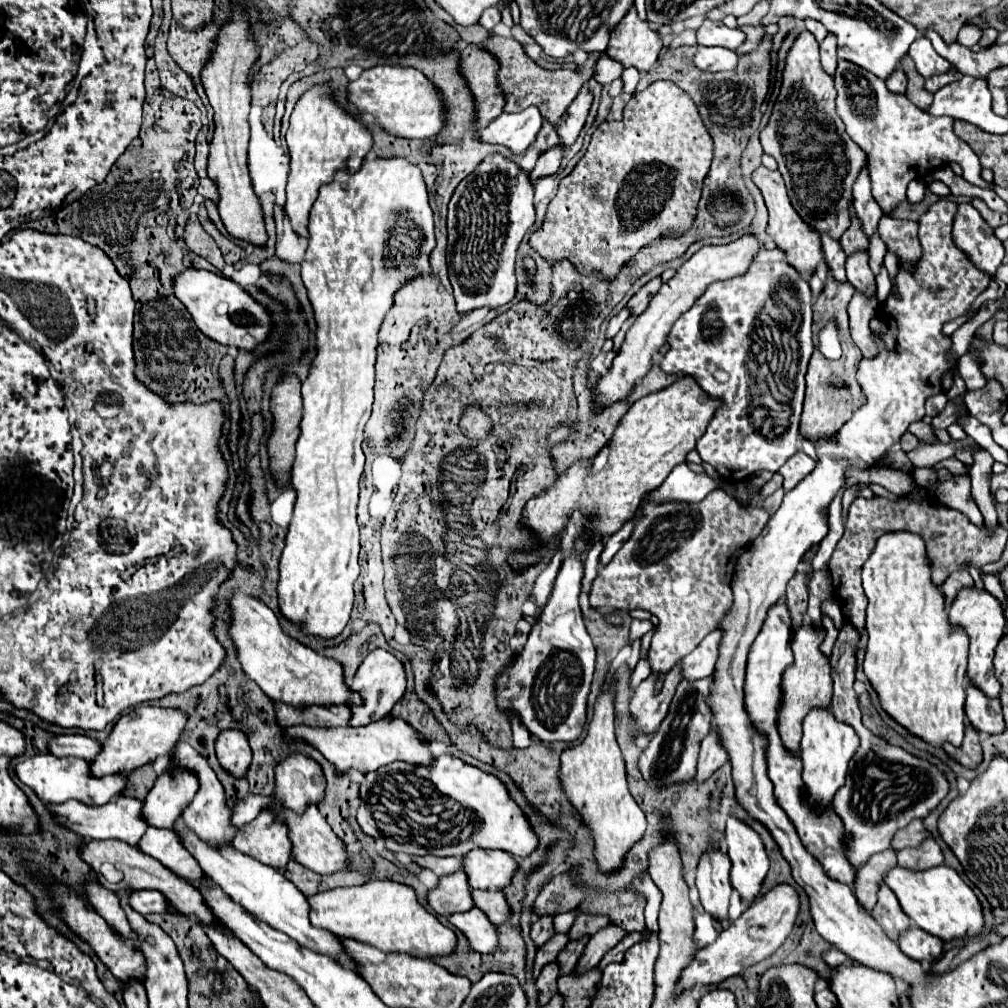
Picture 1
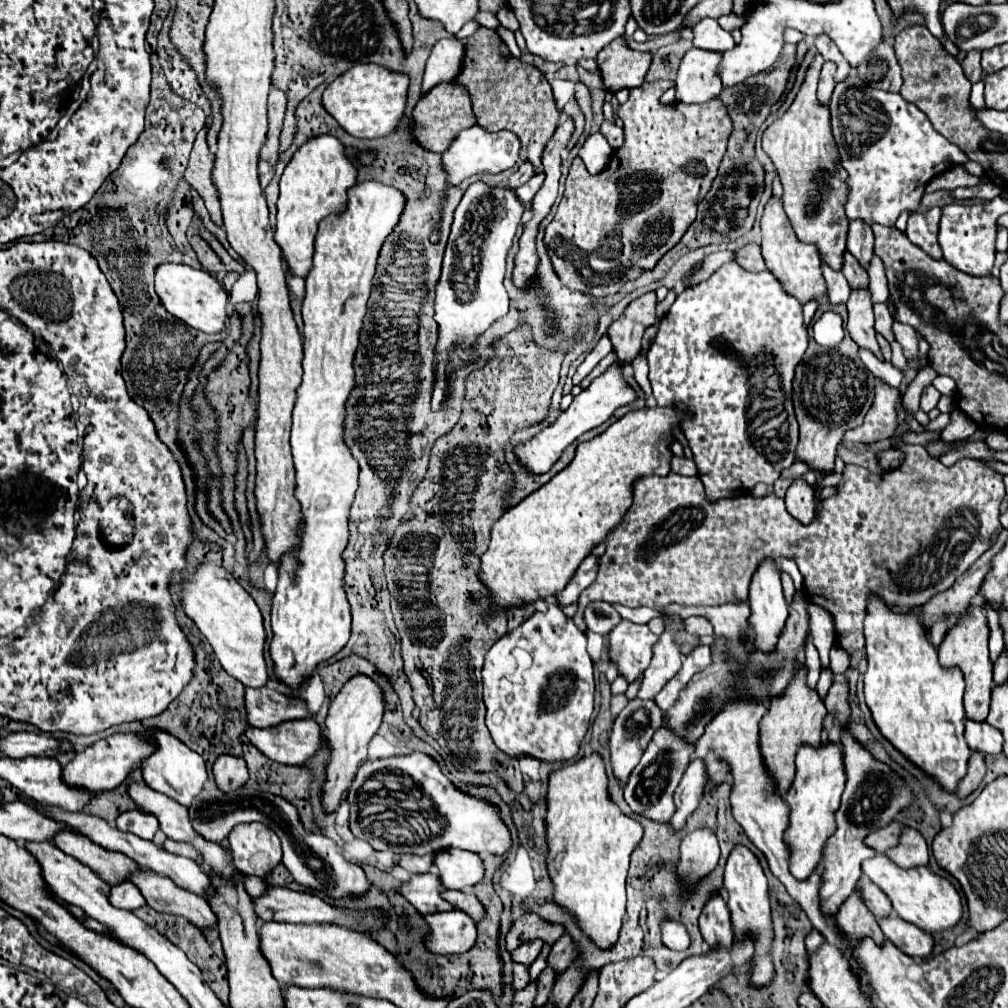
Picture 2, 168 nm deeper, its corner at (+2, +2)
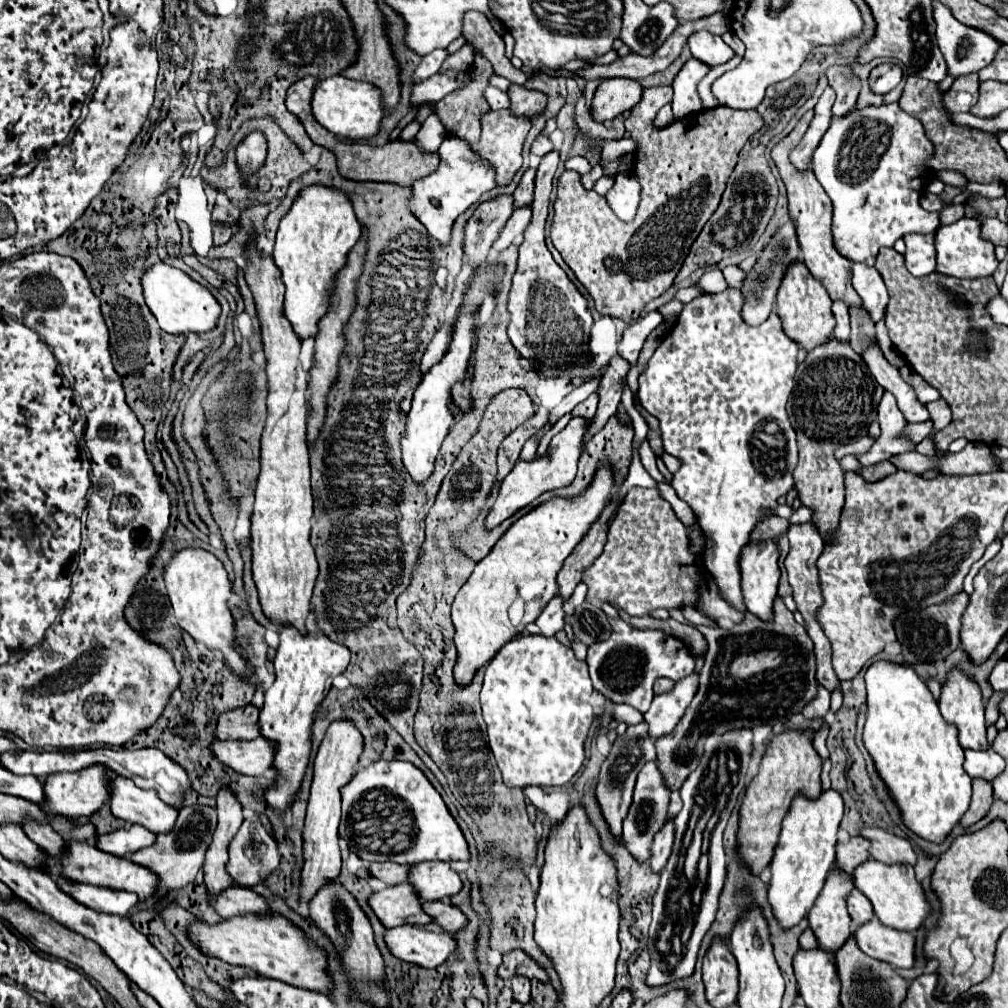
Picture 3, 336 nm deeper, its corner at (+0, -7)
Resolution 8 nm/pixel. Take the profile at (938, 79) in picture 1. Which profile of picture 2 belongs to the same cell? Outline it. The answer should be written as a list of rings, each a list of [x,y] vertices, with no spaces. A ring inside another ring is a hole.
[[[970,51],[966,55],[966,59],[962,61],[962,69],[964,69],[964,75],[970,83],[976,83],[980,81],[982,77],[982,67],[980,67],[980,51]]]

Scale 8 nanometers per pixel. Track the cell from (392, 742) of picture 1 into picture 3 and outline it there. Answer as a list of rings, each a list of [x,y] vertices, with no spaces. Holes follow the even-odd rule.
[[[256,738],[250,742],[240,742],[240,740],[226,740],[226,742],[214,742],[212,744],[214,756],[230,766],[232,770],[248,776],[272,776],[272,742],[264,742],[264,738]]]

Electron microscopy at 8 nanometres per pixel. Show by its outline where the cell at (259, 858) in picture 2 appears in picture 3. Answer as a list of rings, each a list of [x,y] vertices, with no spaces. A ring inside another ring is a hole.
[[[244,812],[244,822],[230,842],[228,872],[240,886],[264,882],[280,864],[278,844],[264,830],[252,812]]]

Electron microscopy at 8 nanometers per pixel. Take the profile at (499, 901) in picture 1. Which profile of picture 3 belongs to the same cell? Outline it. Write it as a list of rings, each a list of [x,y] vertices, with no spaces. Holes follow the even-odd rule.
[[[436,900],[436,902],[424,902],[424,910],[428,914],[432,914],[434,920],[446,932],[450,932],[450,934],[456,934],[458,930],[462,930],[462,928],[468,926],[466,914],[458,906],[450,904],[450,902],[440,902],[440,900]]]

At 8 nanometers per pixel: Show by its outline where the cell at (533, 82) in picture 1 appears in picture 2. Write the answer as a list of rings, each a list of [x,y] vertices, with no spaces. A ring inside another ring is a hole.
[[[480,27],[468,37],[468,51],[456,81],[470,95],[476,125],[490,133],[502,129],[516,133],[522,141],[520,159],[532,163],[534,175],[542,173],[540,155],[560,119],[560,111],[556,109],[556,101],[546,77],[536,67],[526,65],[516,57],[502,61],[502,55],[498,53],[498,33]]]

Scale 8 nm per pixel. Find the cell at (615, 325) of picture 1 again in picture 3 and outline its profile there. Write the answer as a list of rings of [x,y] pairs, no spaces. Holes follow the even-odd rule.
[[[594,376],[594,378],[588,378],[582,386],[578,386],[578,388],[574,388],[552,412],[550,412],[550,422],[554,424],[562,414],[566,414],[566,412],[570,412],[570,410],[574,410],[574,406],[576,404],[580,404],[580,402],[584,402],[594,390],[596,390],[596,386],[598,386],[598,376]]]

